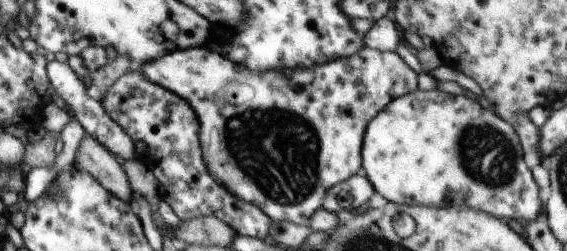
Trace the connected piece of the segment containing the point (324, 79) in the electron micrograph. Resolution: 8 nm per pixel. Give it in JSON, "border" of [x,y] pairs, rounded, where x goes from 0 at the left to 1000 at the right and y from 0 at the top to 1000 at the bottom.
{"border":[[[374,183],[309,199],[279,239],[268,239],[265,255],[254,255],[252,267],[243,271],[261,319],[287,339],[289,351],[316,375],[339,414],[356,498],[356,514],[351,522],[351,554],[356,562],[365,665],[372,681],[374,705],[392,725],[423,797],[437,801],[437,813],[446,813],[464,833],[478,865],[480,880],[511,880],[524,896],[541,892],[556,861],[557,845],[571,829],[578,761],[584,761],[593,733],[603,733],[610,717],[617,717],[621,701],[638,689],[640,570],[644,566],[647,510],[661,478],[663,462],[691,398],[739,355],[735,343],[737,295],[700,211],[670,207],[647,183],[642,183],[640,199],[628,207],[626,219],[614,223],[612,235],[582,239],[582,247],[571,255],[557,255],[550,271],[522,271],[522,279],[501,287],[487,279],[487,287],[473,283],[466,287],[466,295],[437,287],[430,263],[402,239],[400,227],[392,223]]]}

